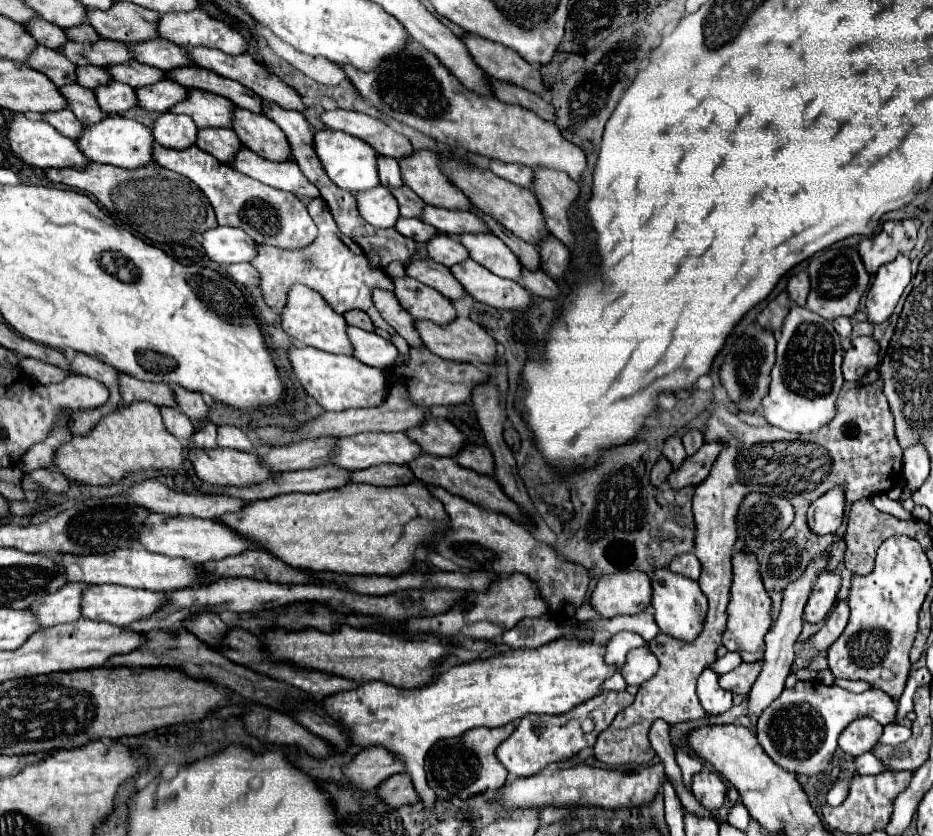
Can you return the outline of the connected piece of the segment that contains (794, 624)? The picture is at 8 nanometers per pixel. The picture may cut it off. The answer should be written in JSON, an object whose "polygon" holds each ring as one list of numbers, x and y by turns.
{"polygon":[[828,550,820,552,816,558,812,558,812,562,808,564,808,568,804,570,804,574,790,582,784,590,784,598,782,598,782,608,780,608,780,616,778,620,772,624,770,632,766,634,766,654,764,654,764,666,762,666,762,672,756,680,756,684,752,686,752,690,748,692,748,718,756,720,778,696,780,692,784,690,784,680,786,676,790,674,790,666,792,666,792,660,794,660,794,648,796,648,796,640,802,632,802,622,804,622,804,606,806,606,806,600,810,598,810,592,812,592,812,586,816,584,816,578,818,574,822,574,828,566]]}

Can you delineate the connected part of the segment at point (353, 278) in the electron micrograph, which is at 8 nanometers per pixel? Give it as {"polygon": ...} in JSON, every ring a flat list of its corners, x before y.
{"polygon":[[314,198,308,204,308,212,318,226,318,236,312,244,304,246,304,250,280,250,276,246,258,246,258,256,252,260,252,266,262,276,260,288,266,298,266,304,280,312,286,306,286,294,292,288,292,284,304,284,320,292,322,298,338,314,344,314,348,310,364,310,372,318,376,328,384,328,390,334,394,334,394,328,388,322,384,322,384,318,372,302,374,288,394,292,392,278,382,268,372,268,364,250,356,246,356,242,340,234,336,220,332,218,332,212,328,210,328,204,322,198]]}

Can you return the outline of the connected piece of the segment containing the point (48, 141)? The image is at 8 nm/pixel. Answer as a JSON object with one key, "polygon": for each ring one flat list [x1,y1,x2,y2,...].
{"polygon":[[16,114,8,126,6,126,6,138,10,142,10,150,12,154,16,154,18,158,22,158,26,164,30,166,38,166,38,168,74,168,74,170,84,170,90,162,84,158,84,154,80,154,80,148,76,146,74,140,64,138,64,134,60,134,54,126,48,126,48,122,40,120,28,120,24,114]]}

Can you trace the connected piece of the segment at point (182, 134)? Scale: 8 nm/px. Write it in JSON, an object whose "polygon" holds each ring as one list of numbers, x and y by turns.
{"polygon":[[164,112,156,122,154,122,154,138,158,144,166,148,176,148,176,150,186,150,196,144,196,134,198,126,194,126,192,118,188,116,176,116,172,112]]}

